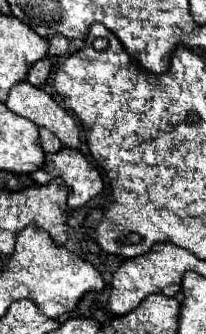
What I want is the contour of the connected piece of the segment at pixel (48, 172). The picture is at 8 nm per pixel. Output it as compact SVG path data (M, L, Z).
M62 148L56 154L46 154L46 162L40 170L32 174L38 184L46 184L52 178L62 178L70 190L68 206L72 210L82 208L88 200L102 194L104 182L100 172L78 152L72 148Z

